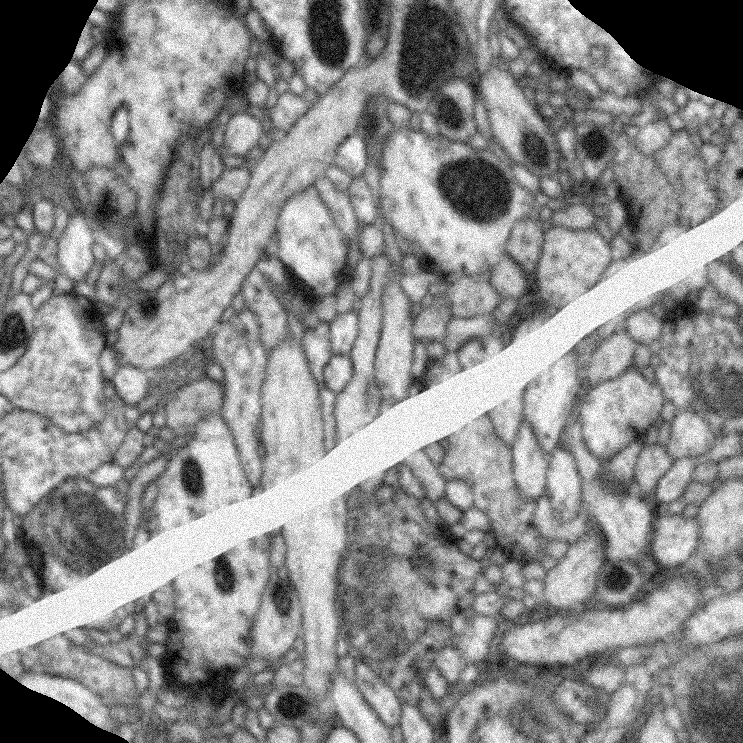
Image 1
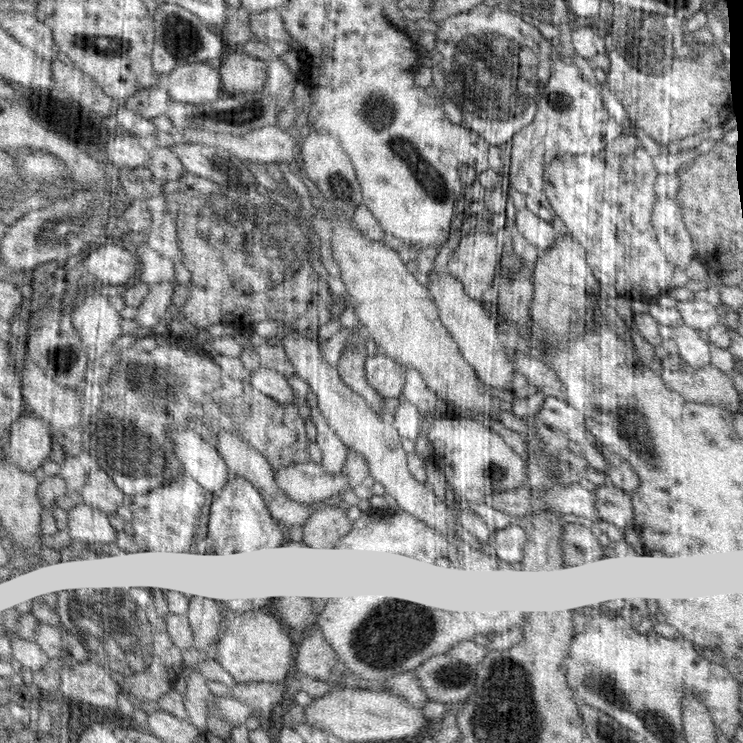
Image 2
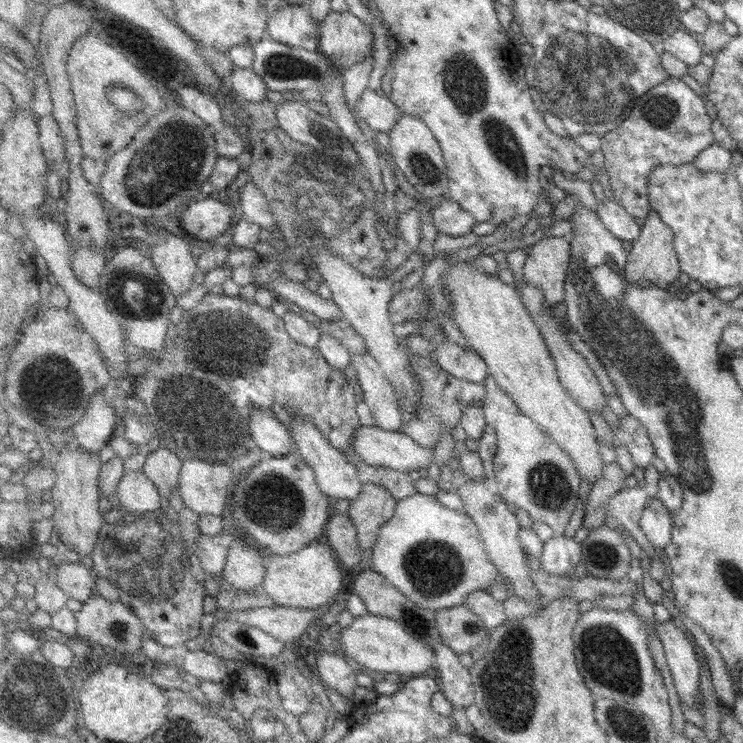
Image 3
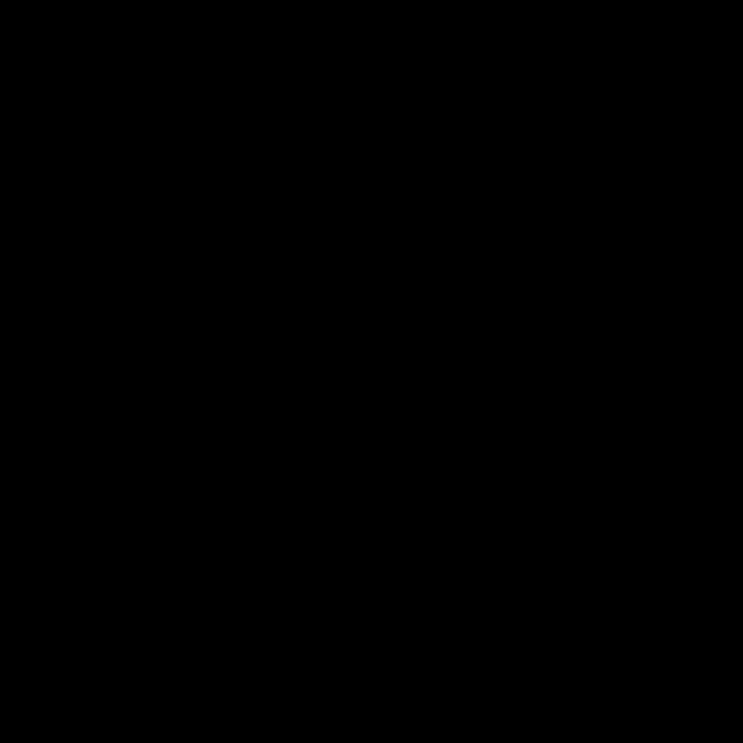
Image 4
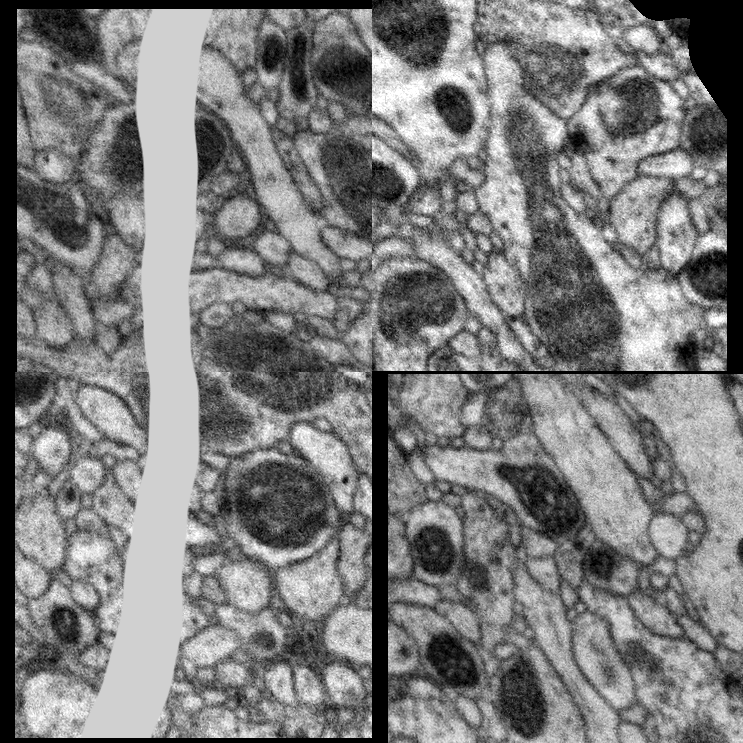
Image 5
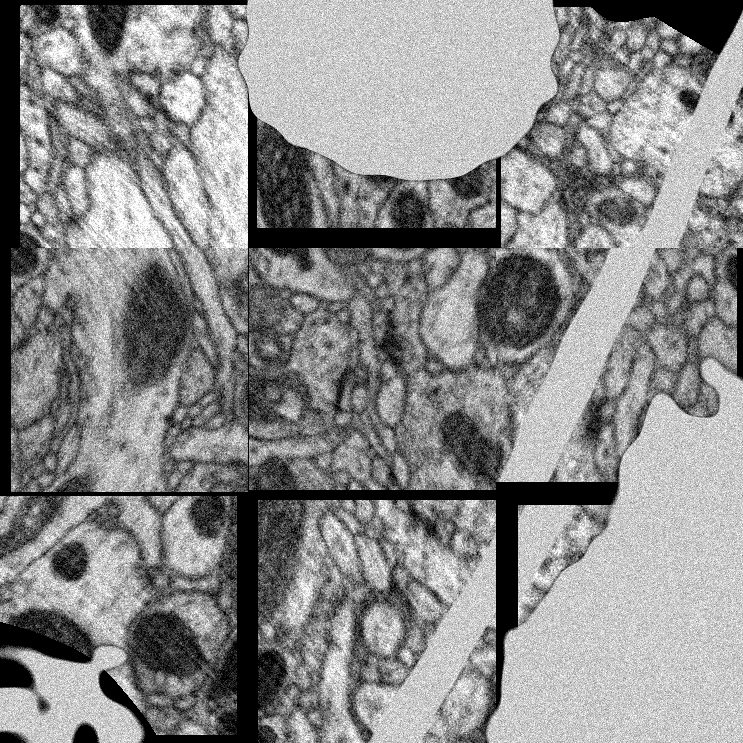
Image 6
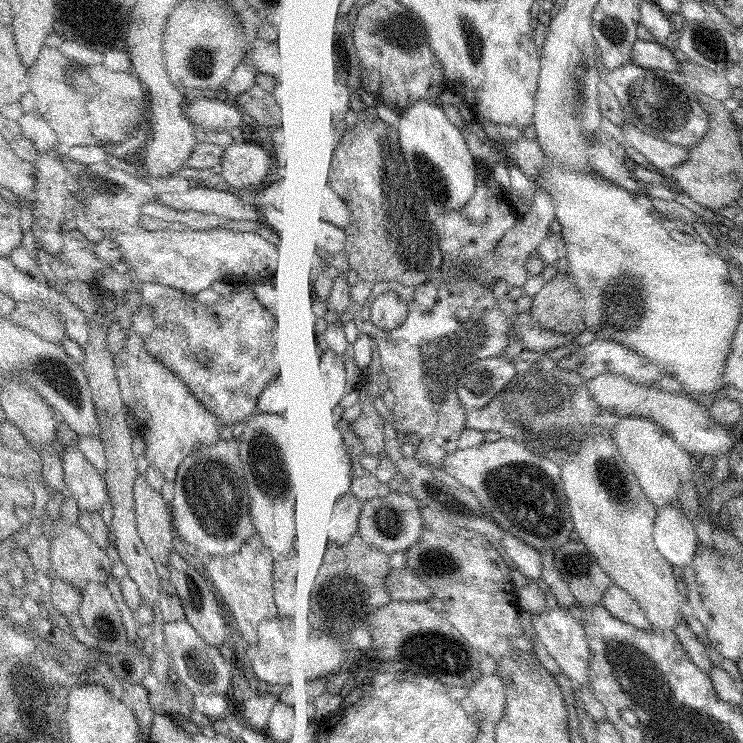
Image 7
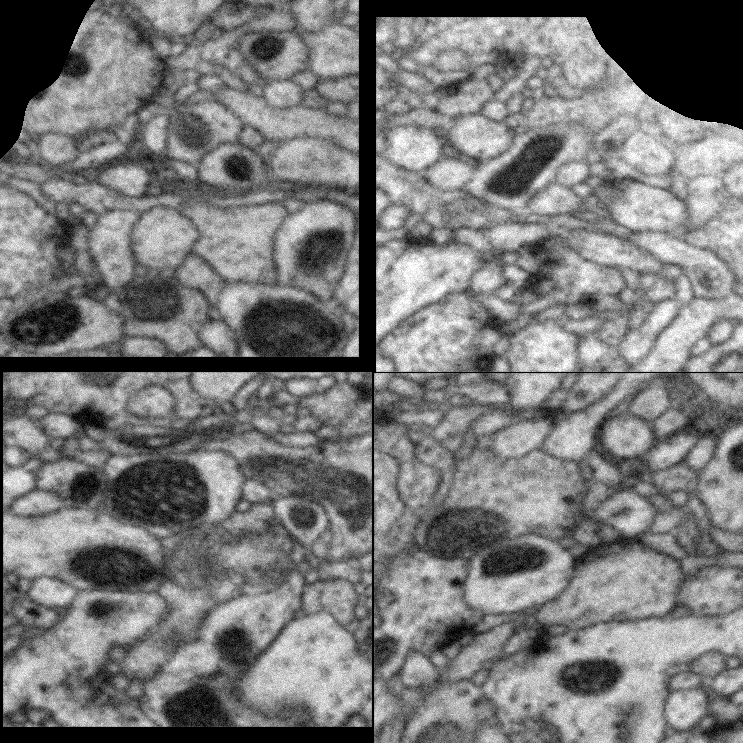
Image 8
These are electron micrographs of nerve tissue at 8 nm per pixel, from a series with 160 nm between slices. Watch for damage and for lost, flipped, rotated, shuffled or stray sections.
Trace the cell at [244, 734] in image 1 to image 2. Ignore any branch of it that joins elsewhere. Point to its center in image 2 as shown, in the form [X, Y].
[268, 26]

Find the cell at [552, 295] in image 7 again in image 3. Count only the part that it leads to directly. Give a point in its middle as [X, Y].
[547, 265]

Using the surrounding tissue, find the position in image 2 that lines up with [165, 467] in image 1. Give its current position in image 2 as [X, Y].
[462, 186]

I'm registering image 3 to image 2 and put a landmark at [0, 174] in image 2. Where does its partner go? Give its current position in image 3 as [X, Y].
[92, 113]

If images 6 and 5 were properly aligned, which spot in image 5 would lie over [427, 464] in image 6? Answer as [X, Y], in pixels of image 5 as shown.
[279, 360]

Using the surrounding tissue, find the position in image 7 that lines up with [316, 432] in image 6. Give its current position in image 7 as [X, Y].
[390, 307]

